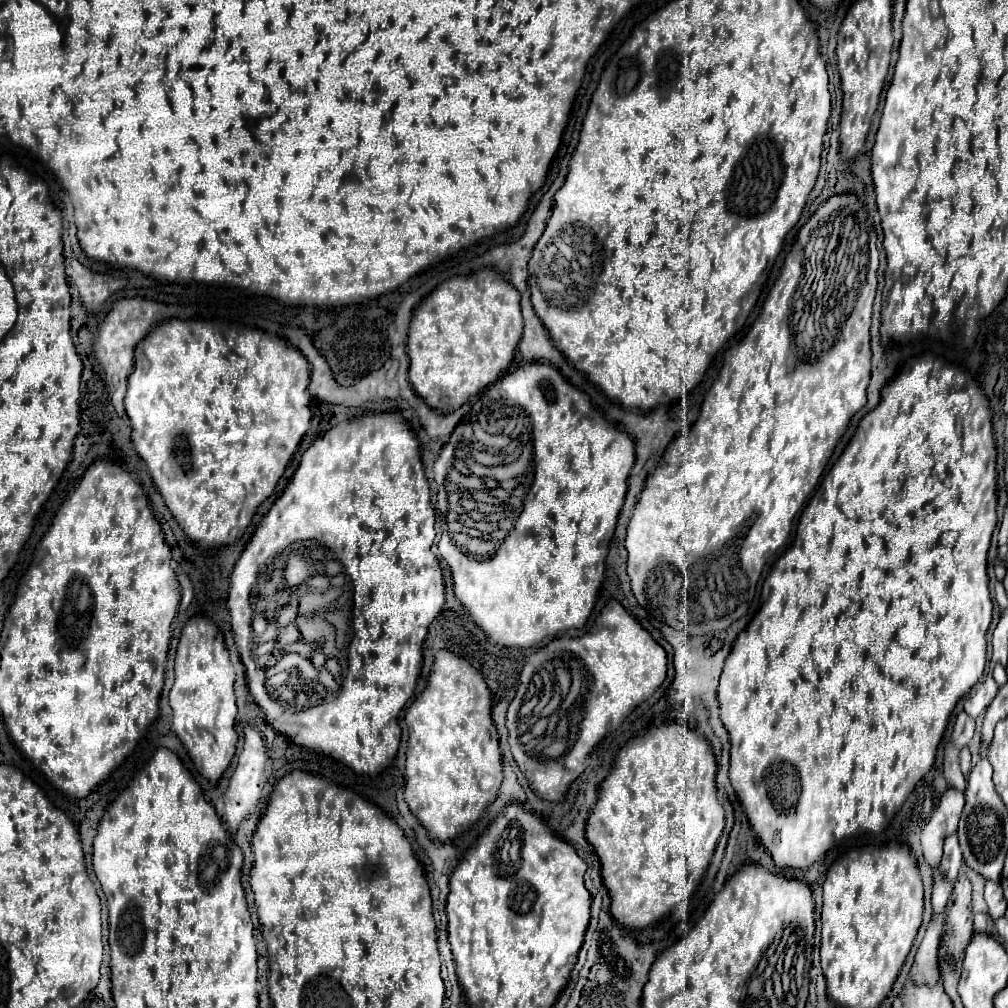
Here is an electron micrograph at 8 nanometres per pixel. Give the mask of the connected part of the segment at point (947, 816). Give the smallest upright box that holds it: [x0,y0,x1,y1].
[920,788,964,868]

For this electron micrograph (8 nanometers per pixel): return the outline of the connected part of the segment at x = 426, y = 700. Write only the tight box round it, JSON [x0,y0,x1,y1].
[404,650,502,840]

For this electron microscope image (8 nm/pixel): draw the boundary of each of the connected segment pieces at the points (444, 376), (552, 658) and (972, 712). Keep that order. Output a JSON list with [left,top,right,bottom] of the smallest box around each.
[[408,268,524,412],[506,600,668,802],[964,672,1000,718]]

